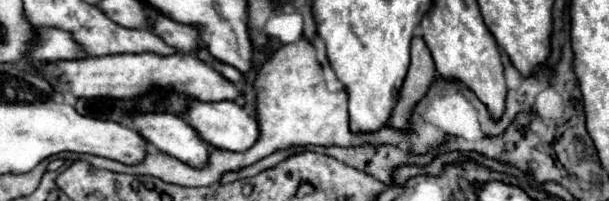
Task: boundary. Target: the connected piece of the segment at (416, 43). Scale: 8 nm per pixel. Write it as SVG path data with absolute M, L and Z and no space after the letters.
M420 35L412 39L412 65L406 75L406 81L400 89L400 101L392 111L390 127L396 127L398 131L410 129L410 117L416 107L416 103L426 95L428 87L436 79L436 67L432 61L432 55Z

